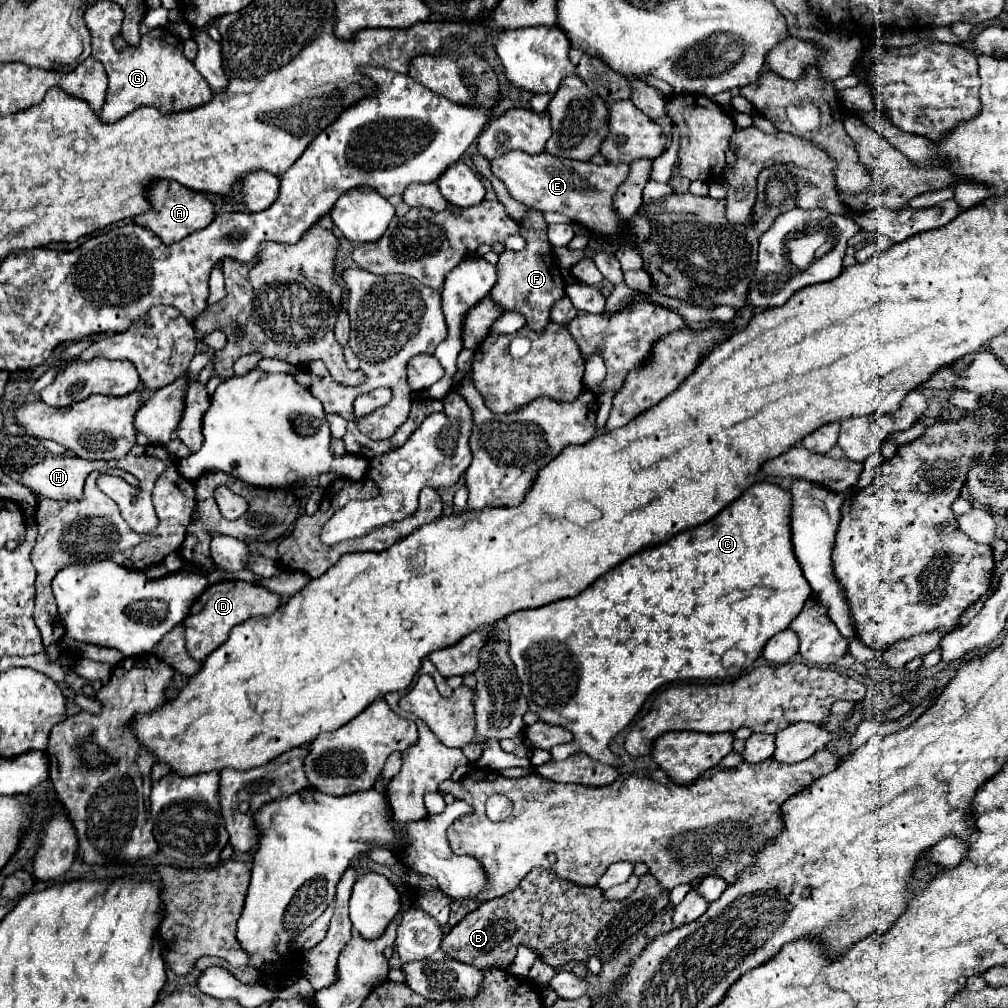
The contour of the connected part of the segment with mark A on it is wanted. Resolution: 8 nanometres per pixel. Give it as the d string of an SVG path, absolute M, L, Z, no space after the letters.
M154 179L148 187L148 201L152 203L152 207L146 213L136 215L134 223L154 231L164 245L172 245L184 237L188 237L190 233L208 227L214 219L214 205L204 195L194 193L176 181Z

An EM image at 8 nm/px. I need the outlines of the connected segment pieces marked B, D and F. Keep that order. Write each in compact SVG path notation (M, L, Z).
M532 869L514 891L484 901L454 925L442 941L442 951L476 969L508 967L520 945L532 949L550 967L562 967L568 961L586 963L590 957L598 957L604 965L604 985L610 987L642 949L642 945L626 945L626 939L650 923L668 901L670 893L650 873L640 877L640 885L630 897L608 901L600 887L570 883L550 873L550 869Z
M220 581L216 585L206 587L206 591L198 597L192 605L188 617L184 619L184 633L186 633L186 649L190 657L196 661L204 661L214 649L218 649L226 639L232 627L244 623L250 617L272 615L280 605L280 595L264 589L256 583L246 581Z
M526 211L526 215L520 219L520 235L526 239L526 247L522 251L504 249L496 265L498 283L490 295L504 311L522 313L530 329L542 331L550 321L552 305L564 295L564 279L560 275L560 265L554 261L554 249L546 237L546 221L542 211Z

